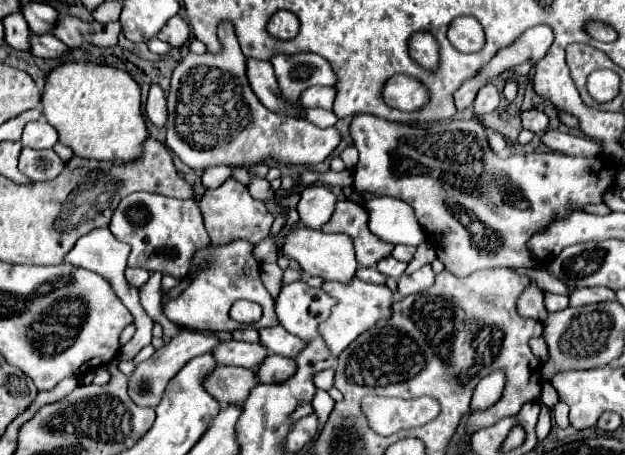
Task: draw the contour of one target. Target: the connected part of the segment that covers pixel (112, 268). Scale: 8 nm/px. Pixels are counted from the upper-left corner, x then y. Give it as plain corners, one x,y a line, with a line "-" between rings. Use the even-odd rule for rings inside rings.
107,227
93,229
93,231
89,231
87,235
79,237
79,241
75,243
75,247
73,247
73,249
67,253
67,257
65,257
65,261
71,263
71,265
85,267
85,269
89,269
89,271
95,271
95,273
101,273
103,277
107,277
109,283
113,285
115,293
121,297
121,301
125,303
125,307
131,311
131,315
133,315
133,319
135,319
135,325
137,325
137,331
135,331
133,339
123,345
121,353
119,353
119,359
121,359
121,361
131,361
131,359
137,355
137,351
141,351
145,345
151,343
151,327
153,327
153,319
147,317
145,309
143,309
141,303
139,303
137,289
131,287
131,285
127,283
127,279
123,277
123,271
125,271
125,267
127,267
127,257
129,257
129,245
117,241
117,239
113,237
113,233
111,233

